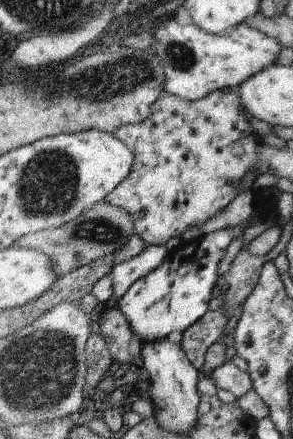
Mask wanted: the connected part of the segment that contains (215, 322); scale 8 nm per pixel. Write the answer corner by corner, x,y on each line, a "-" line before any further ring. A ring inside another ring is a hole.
216,305
214,309
206,311
201,319
182,333
184,352
189,361
196,366
197,371
203,370
204,355
207,349
221,337
228,321
229,318
224,308

